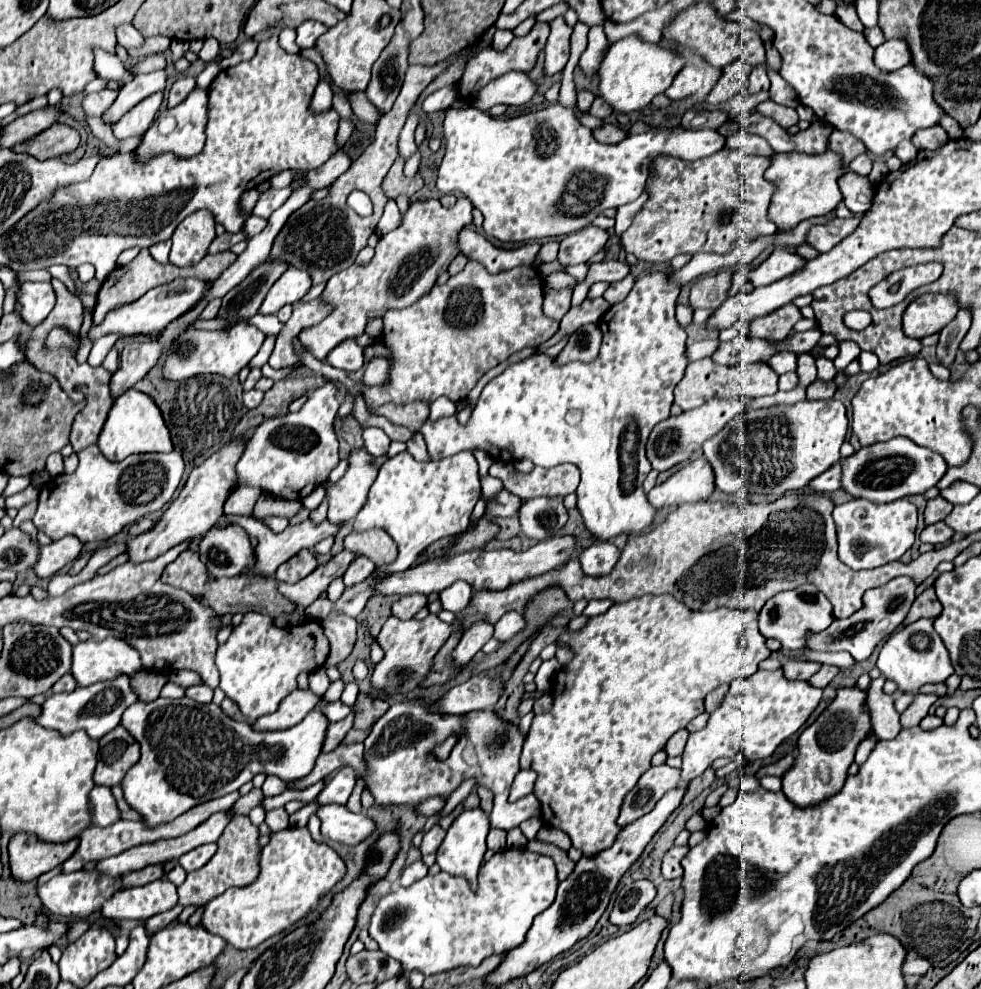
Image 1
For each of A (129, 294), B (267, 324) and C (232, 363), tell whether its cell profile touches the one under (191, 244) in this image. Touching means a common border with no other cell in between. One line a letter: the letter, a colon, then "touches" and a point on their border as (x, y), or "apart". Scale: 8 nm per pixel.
A: touches (175, 265)
B: apart
C: apart

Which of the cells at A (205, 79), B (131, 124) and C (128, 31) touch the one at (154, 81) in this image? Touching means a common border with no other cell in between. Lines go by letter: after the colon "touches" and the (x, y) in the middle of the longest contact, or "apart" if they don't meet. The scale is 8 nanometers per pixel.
A: apart
B: touches (134, 106)
C: apart

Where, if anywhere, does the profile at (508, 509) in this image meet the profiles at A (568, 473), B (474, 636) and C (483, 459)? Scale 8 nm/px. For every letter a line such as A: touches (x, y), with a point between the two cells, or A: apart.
A: touches (514, 494)
B: apart
C: apart

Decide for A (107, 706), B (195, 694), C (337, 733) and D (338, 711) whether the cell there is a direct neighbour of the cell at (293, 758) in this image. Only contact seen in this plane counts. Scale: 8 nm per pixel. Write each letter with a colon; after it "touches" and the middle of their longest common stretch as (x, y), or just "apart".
A: touches (126, 708)
B: touches (196, 701)
C: touches (324, 736)
D: touches (324, 713)

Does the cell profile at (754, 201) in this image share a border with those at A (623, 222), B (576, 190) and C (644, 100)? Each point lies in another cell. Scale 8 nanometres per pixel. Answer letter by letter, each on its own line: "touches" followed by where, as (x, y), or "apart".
A: touches (637, 213)
B: touches (684, 159)
C: apart

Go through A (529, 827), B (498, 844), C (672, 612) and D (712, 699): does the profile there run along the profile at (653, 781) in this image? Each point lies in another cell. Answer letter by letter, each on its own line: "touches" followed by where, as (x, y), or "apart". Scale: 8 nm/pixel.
A: apart
B: apart
C: touches (626, 796)
D: apart

